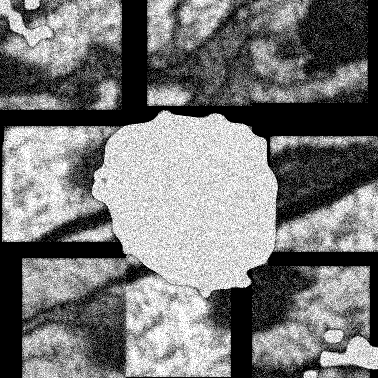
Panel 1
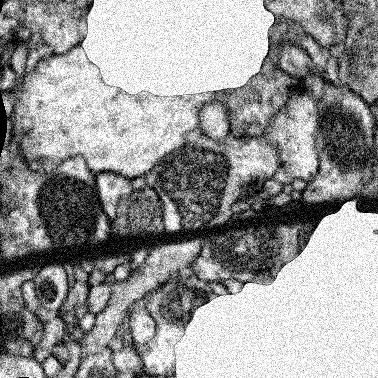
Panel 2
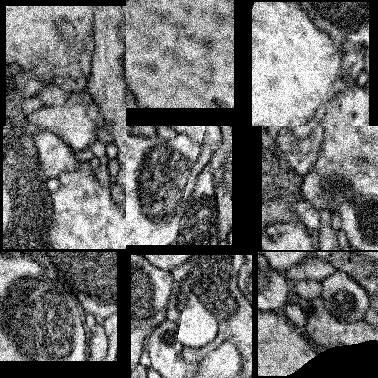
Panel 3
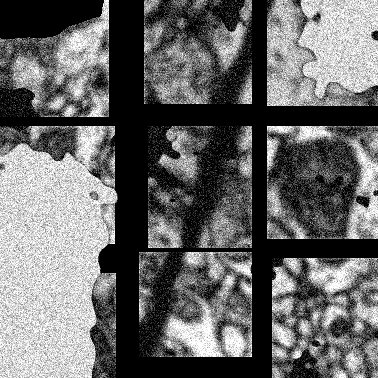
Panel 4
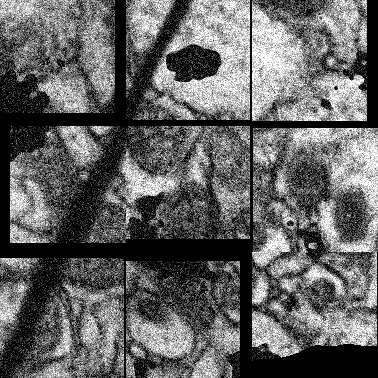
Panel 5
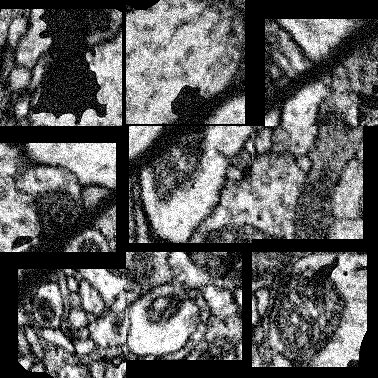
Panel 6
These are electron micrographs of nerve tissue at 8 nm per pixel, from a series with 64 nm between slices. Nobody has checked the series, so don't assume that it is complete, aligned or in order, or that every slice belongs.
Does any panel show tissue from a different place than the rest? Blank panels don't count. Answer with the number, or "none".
1

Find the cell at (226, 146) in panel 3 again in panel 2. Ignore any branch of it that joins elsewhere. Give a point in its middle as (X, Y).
(138, 224)

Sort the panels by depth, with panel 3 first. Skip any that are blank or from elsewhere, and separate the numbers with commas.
3, 5, 6, 4, 2

